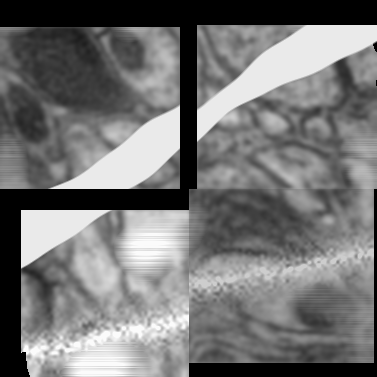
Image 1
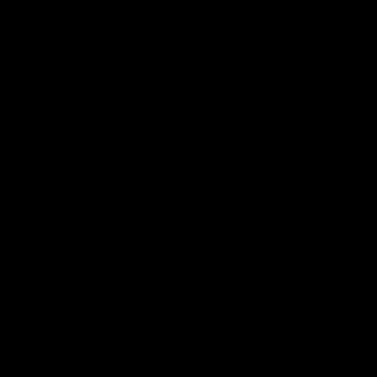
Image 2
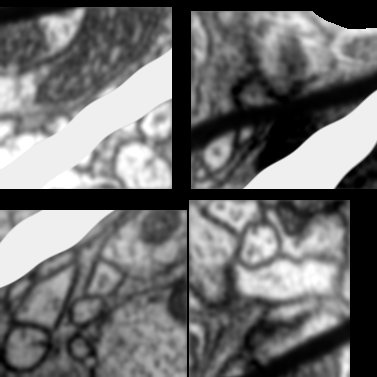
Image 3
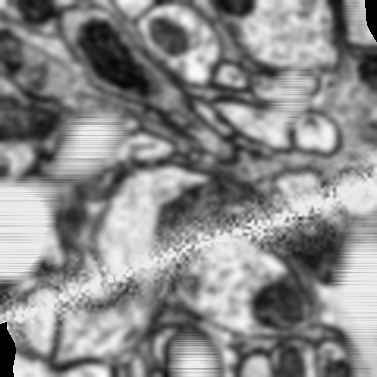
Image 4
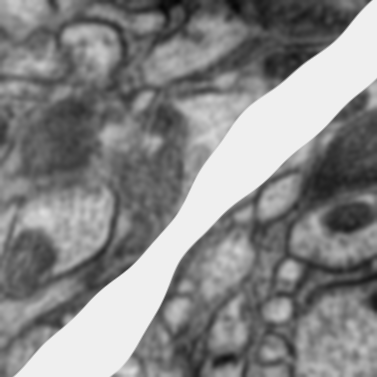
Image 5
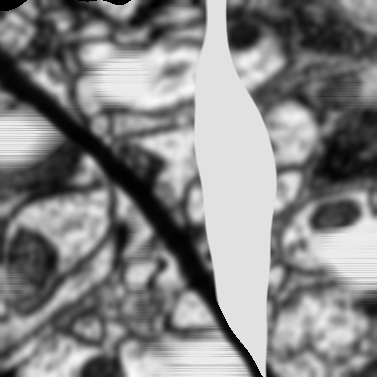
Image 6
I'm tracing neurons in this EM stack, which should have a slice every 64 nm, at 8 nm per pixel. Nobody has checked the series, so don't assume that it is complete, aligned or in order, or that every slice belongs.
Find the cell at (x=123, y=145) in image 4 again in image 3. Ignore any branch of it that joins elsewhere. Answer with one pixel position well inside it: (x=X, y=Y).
(x=215, y=156)

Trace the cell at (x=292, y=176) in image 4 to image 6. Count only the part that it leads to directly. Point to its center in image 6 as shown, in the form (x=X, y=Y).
(x=139, y=273)

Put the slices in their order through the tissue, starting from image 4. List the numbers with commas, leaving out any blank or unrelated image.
4, 3, 1, 5, 6

